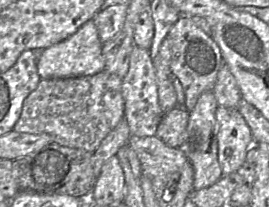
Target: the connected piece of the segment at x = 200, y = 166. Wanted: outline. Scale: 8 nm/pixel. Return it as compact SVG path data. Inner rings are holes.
M212 91L200 95L195 107L189 111L189 121L186 129L185 140L181 148L194 169L194 189L199 190L216 183L224 174L218 160L218 139L216 125L216 109L218 103Z

